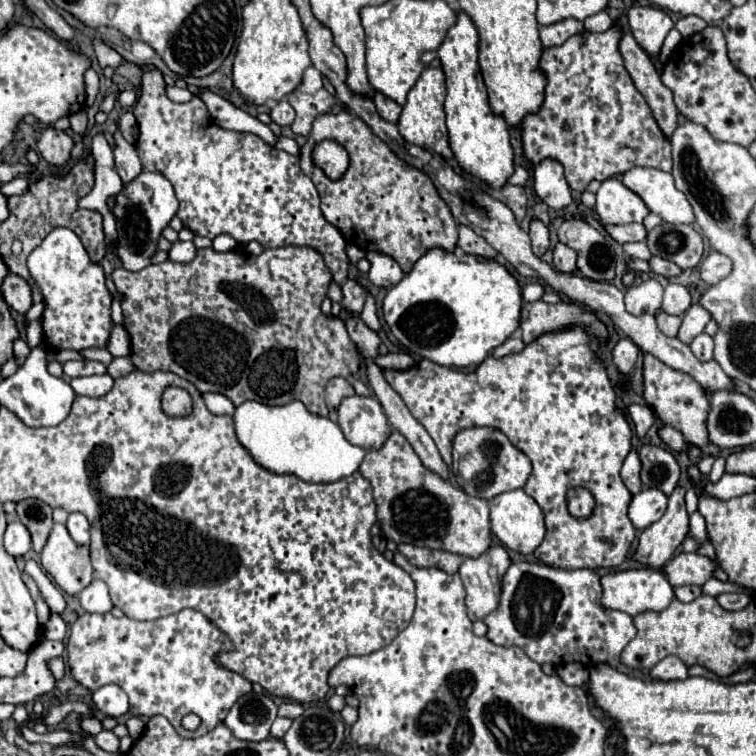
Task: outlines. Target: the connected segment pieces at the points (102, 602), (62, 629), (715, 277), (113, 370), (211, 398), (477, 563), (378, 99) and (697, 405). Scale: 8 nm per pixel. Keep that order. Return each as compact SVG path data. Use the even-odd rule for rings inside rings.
M93 578L91 584L81 590L79 598L81 598L83 610L87 610L87 612L111 612L111 608L113 608L107 586L99 578Z
M51 612L49 620L45 622L45 638L47 640L63 640L65 632L67 632L65 620L61 616L57 616L55 612Z
M711 252L701 262L701 278L709 284L717 284L721 278L725 278L731 272L731 260L725 254Z
M111 362L109 364L109 374L113 378L121 378L121 376L127 376L129 372L133 372L133 362Z
M209 392L209 394L203 394L203 400L205 400L207 408L209 408L213 414L233 414L233 412L235 412L233 402L229 402L227 396L223 396L223 394L213 394L213 392Z
M489 548L479 558L465 558L459 576L467 590L467 614L469 618L483 620L497 610L501 596L501 576L511 564L505 548Z
M375 92L375 94L373 94L373 102L375 102L375 106L377 106L377 112L383 116L383 120L387 120L387 122L397 122L397 120L399 120L401 106L399 106L395 100L387 98L387 96L381 94L381 92Z
M643 354L643 398L653 408L655 416L673 428L677 428L689 444L707 446L709 434L705 432L705 416L709 414L709 398L705 390L687 374L665 366L655 356Z

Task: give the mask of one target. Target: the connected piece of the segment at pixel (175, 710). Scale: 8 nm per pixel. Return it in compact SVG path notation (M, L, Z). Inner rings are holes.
M181 610L177 614L151 622L139 622L127 616L115 618L113 614L83 614L71 626L71 636L67 642L67 664L71 668L73 678L91 690L97 690L105 684L121 686L129 696L131 716L151 718L161 714L173 724L173 728L183 738L199 738L213 730L217 724L221 724L229 708L239 700L239 696L251 690L249 680L217 666L215 654L229 648L231 646L227 636L197 610ZM185 714L197 714L201 718L201 726L193 732L185 730L181 726L181 718Z

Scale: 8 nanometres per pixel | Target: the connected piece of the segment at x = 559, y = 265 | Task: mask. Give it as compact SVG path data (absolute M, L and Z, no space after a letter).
M561 242L555 244L555 248L553 248L553 266L555 266L555 270L575 272L577 270L575 260L577 260L575 250L571 250L567 244L561 244Z

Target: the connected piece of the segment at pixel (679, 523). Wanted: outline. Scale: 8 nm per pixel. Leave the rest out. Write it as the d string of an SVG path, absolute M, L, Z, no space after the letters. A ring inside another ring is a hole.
M675 488L669 496L665 514L641 532L633 560L655 570L663 568L665 562L671 560L689 532L689 514L685 510L683 494L685 488Z

